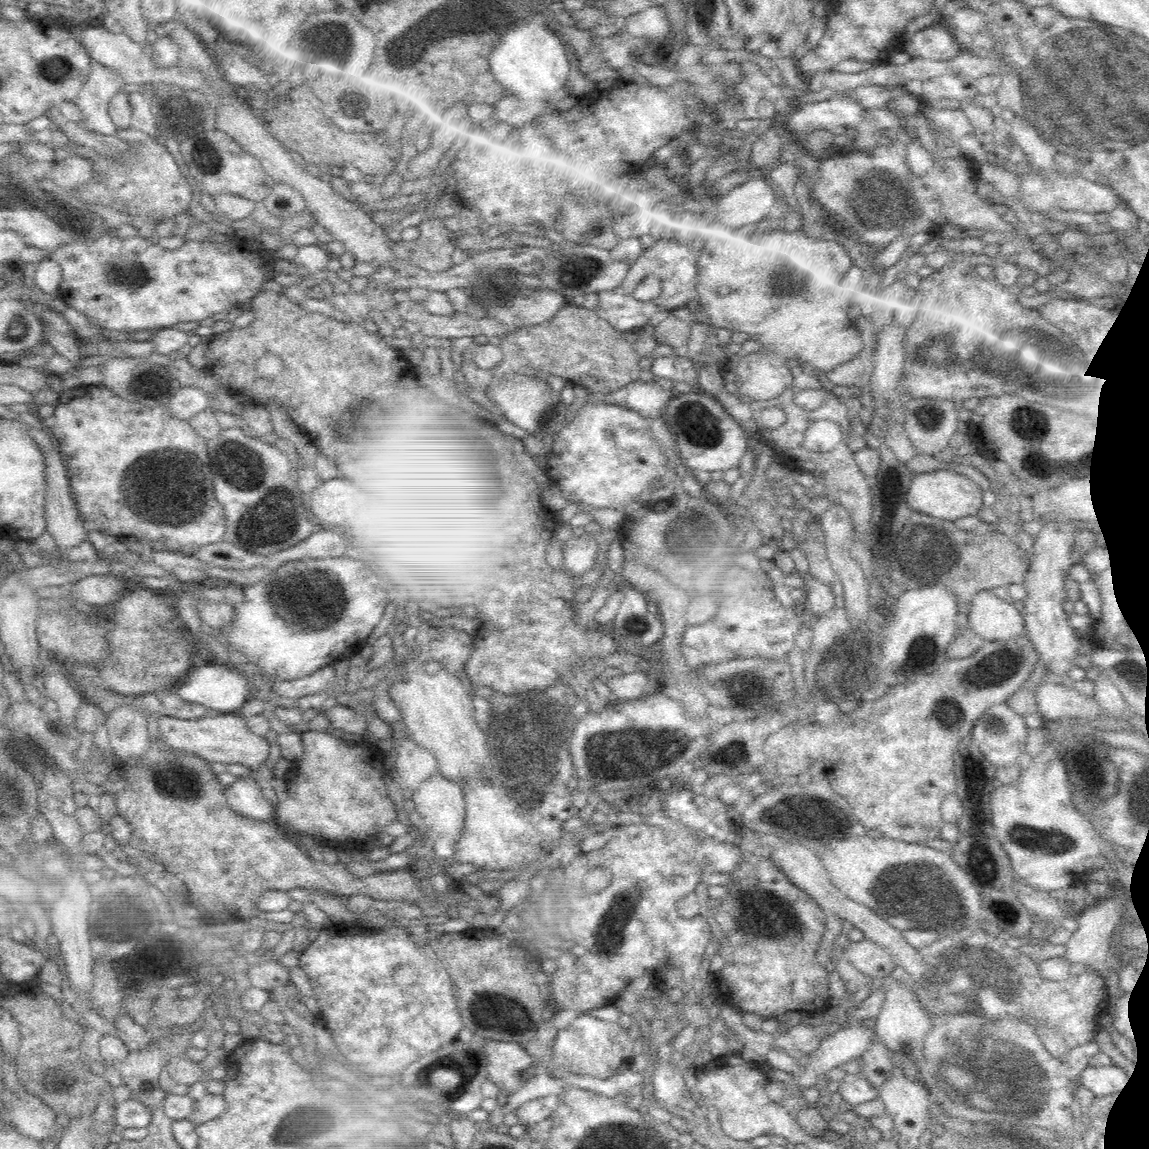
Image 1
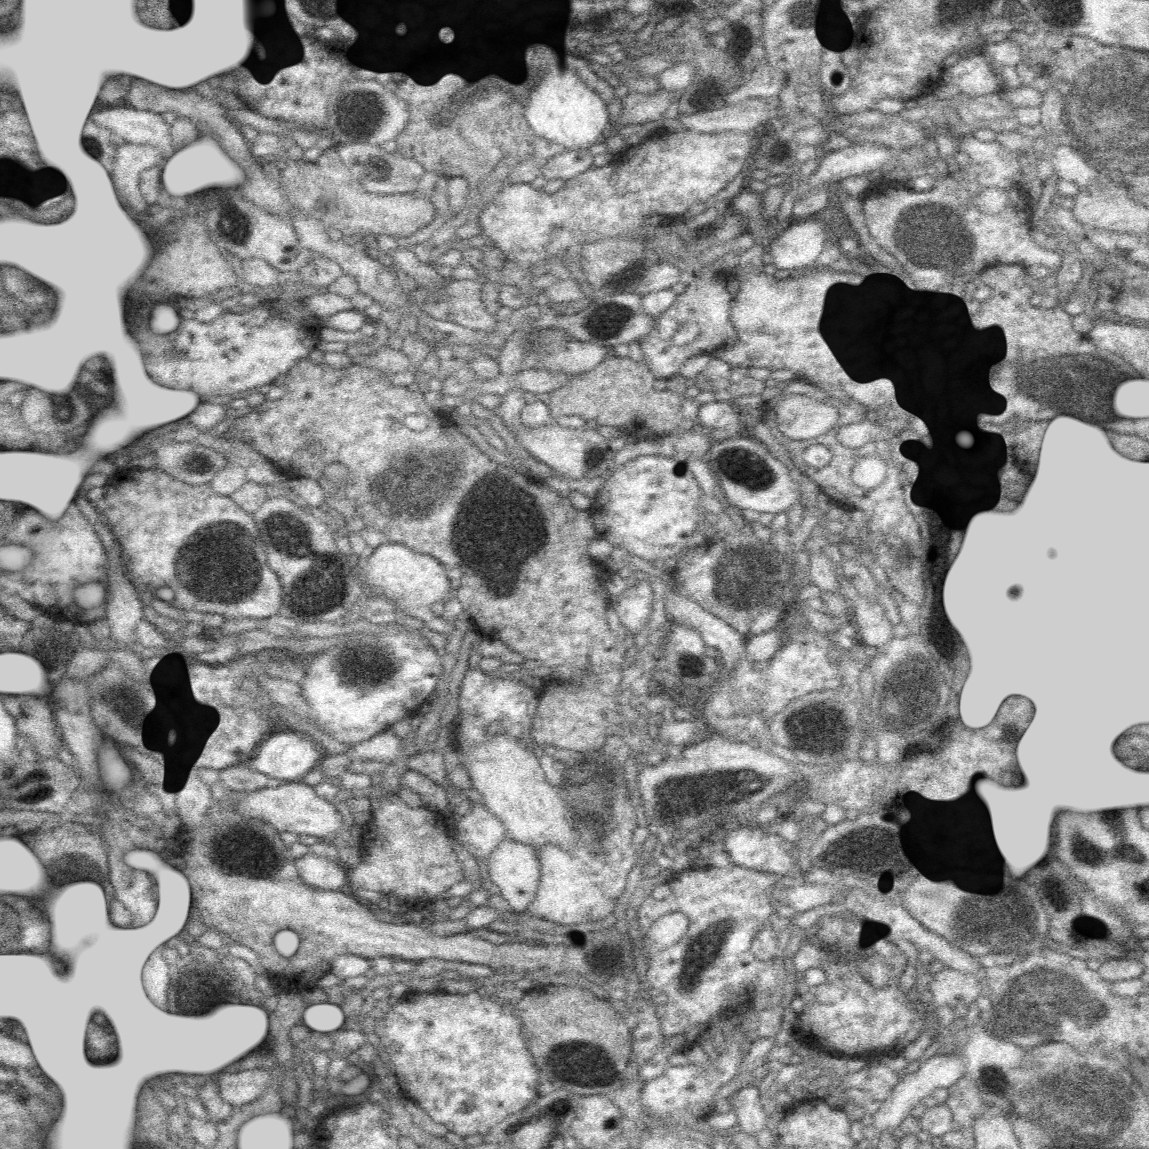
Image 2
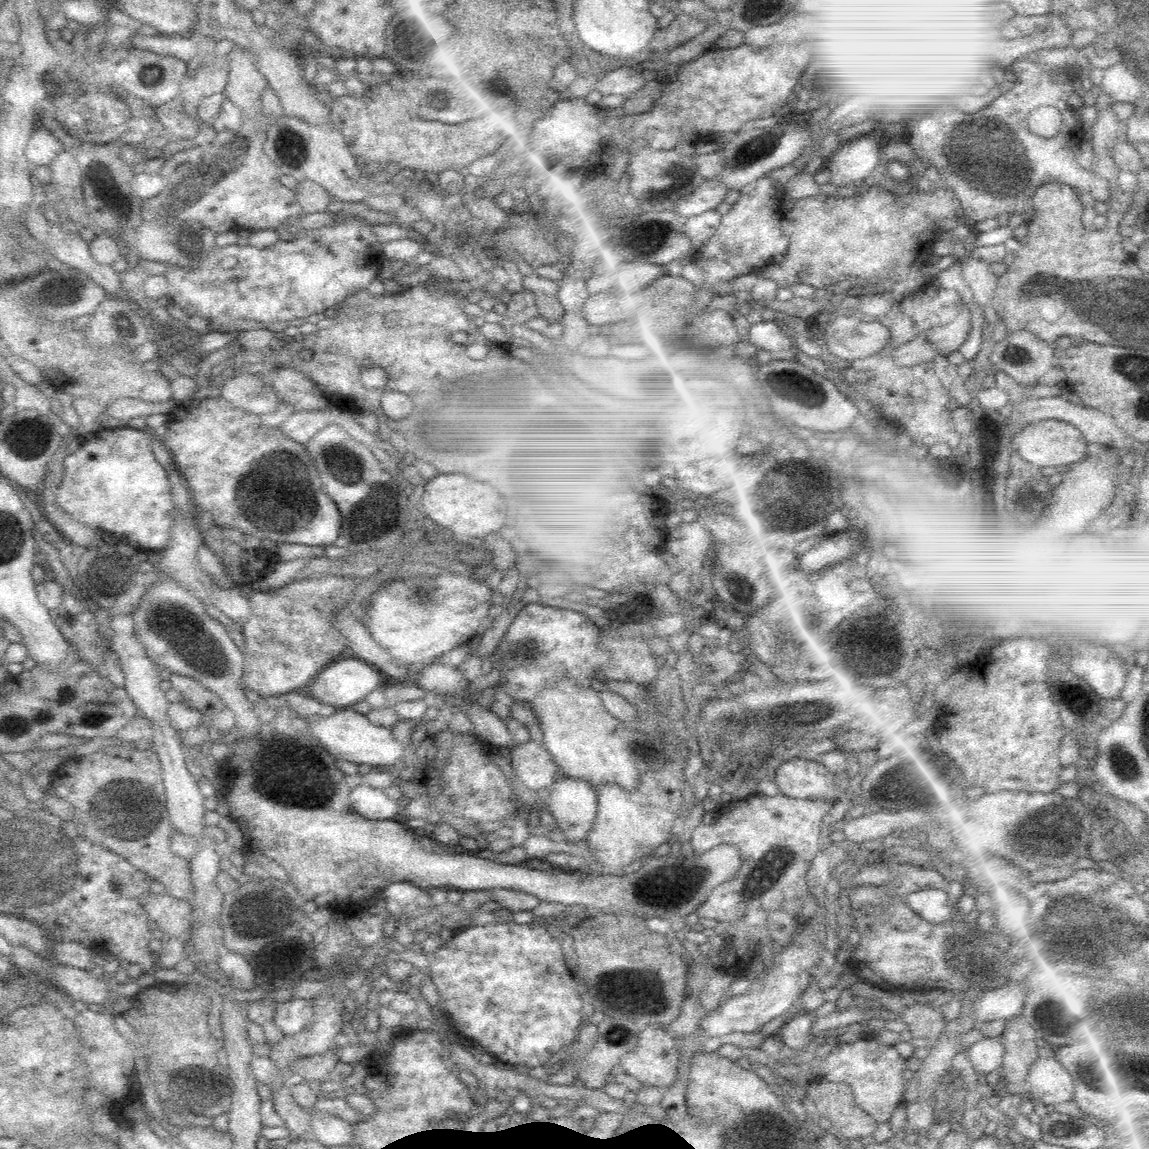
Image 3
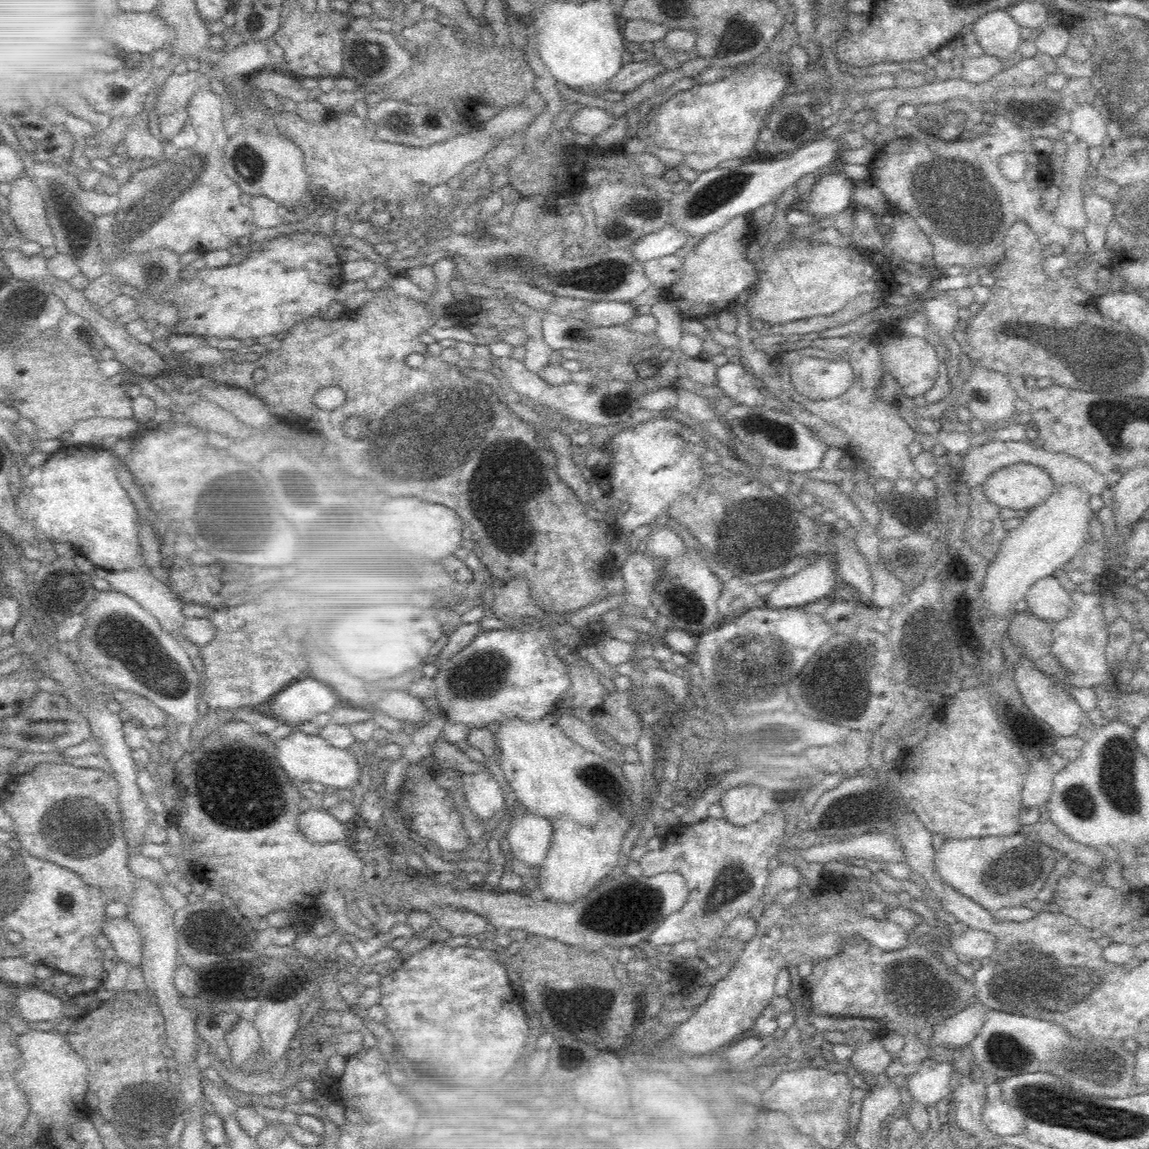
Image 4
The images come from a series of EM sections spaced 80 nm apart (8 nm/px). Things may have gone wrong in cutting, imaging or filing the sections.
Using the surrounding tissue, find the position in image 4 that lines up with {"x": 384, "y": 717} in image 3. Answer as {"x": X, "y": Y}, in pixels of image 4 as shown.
{"x": 335, "y": 740}

